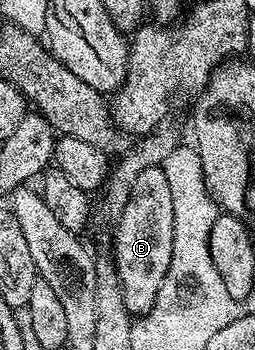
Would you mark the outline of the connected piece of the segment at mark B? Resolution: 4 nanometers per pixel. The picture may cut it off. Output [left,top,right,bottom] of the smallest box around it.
[111,165,174,316]

